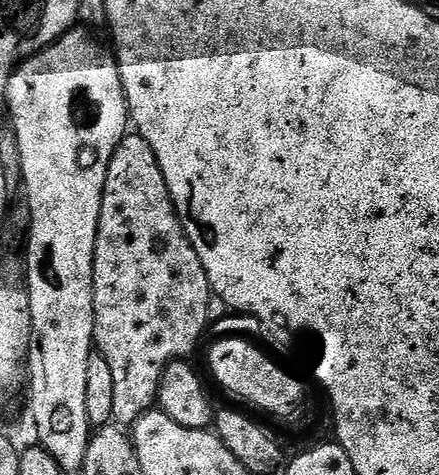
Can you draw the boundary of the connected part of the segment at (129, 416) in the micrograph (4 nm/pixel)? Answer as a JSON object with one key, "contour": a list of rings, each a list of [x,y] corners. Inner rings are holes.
{"contour":[[[136,132],[127,133],[112,152],[108,164],[92,272],[94,346],[97,353],[108,360],[108,368],[112,368],[115,419],[132,424],[155,405],[163,370],[169,362],[189,359],[202,333],[208,329],[205,317],[211,295],[206,269],[200,264],[200,256],[196,256],[196,248],[192,248],[178,213],[174,211],[174,201],[168,192],[164,172],[160,172],[156,152],[152,152],[148,140]]]}

